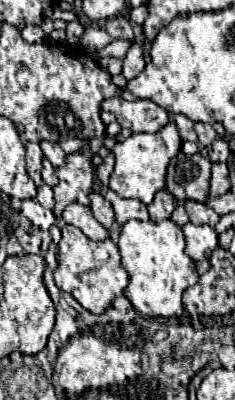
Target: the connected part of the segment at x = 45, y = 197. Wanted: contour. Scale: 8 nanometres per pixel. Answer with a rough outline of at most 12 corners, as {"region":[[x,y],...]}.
{"region":[[40,186],[36,200],[44,208],[54,206],[52,188]]}

